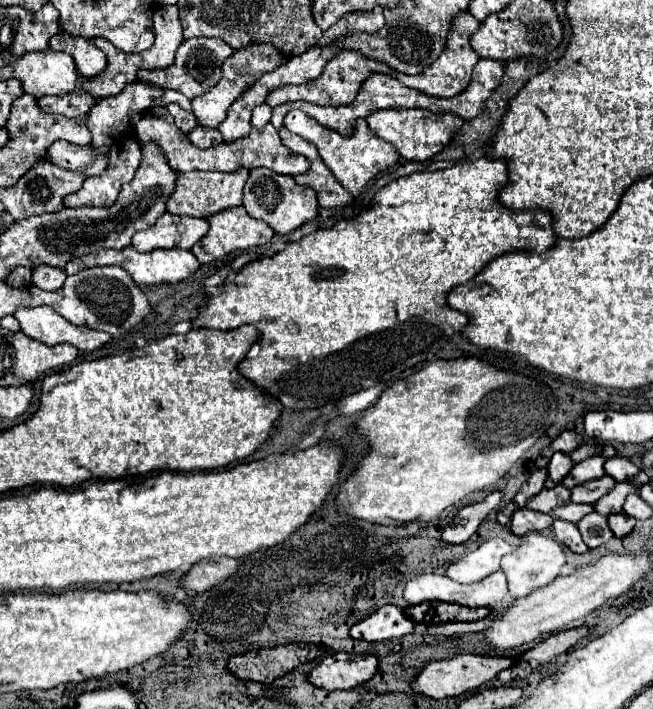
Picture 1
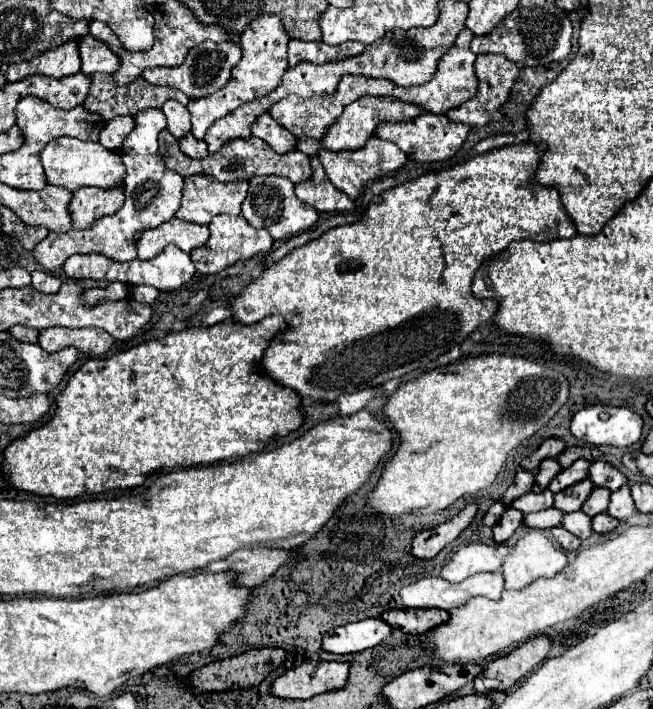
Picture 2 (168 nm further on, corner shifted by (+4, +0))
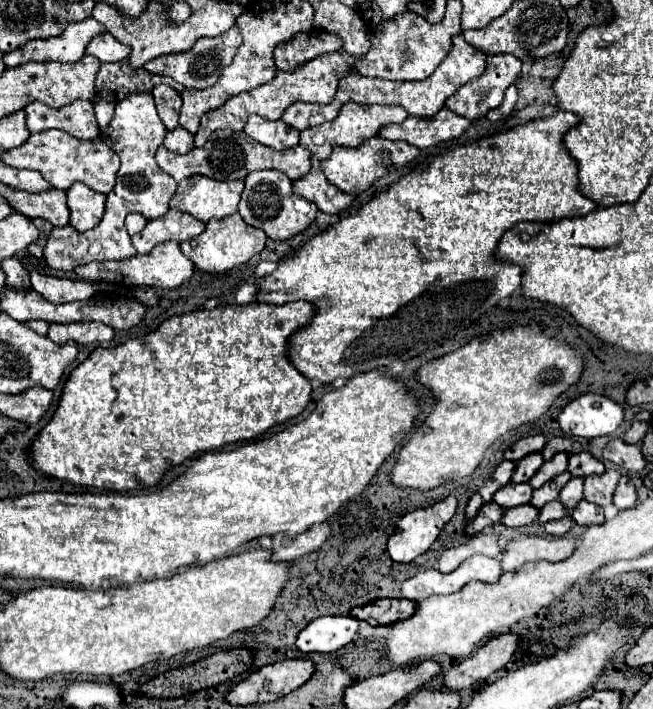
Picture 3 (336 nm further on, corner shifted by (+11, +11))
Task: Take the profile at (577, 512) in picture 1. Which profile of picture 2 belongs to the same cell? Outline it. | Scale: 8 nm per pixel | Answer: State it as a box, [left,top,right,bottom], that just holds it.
[525,507,563,529]

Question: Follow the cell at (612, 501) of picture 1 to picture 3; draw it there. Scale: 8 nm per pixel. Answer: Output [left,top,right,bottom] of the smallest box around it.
[558,478,582,512]

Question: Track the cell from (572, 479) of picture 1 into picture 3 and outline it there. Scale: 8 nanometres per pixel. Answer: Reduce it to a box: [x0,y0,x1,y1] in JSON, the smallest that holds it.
[528,452,568,488]

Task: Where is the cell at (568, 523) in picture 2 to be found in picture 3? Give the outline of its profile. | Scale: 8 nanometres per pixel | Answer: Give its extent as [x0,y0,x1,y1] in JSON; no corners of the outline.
[538,500,568,524]

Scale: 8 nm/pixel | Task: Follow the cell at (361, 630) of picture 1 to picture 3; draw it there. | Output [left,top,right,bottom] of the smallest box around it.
[296,616,358,654]

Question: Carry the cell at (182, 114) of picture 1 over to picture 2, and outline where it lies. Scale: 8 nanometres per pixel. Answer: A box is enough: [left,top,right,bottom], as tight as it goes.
[161,101,191,139]

